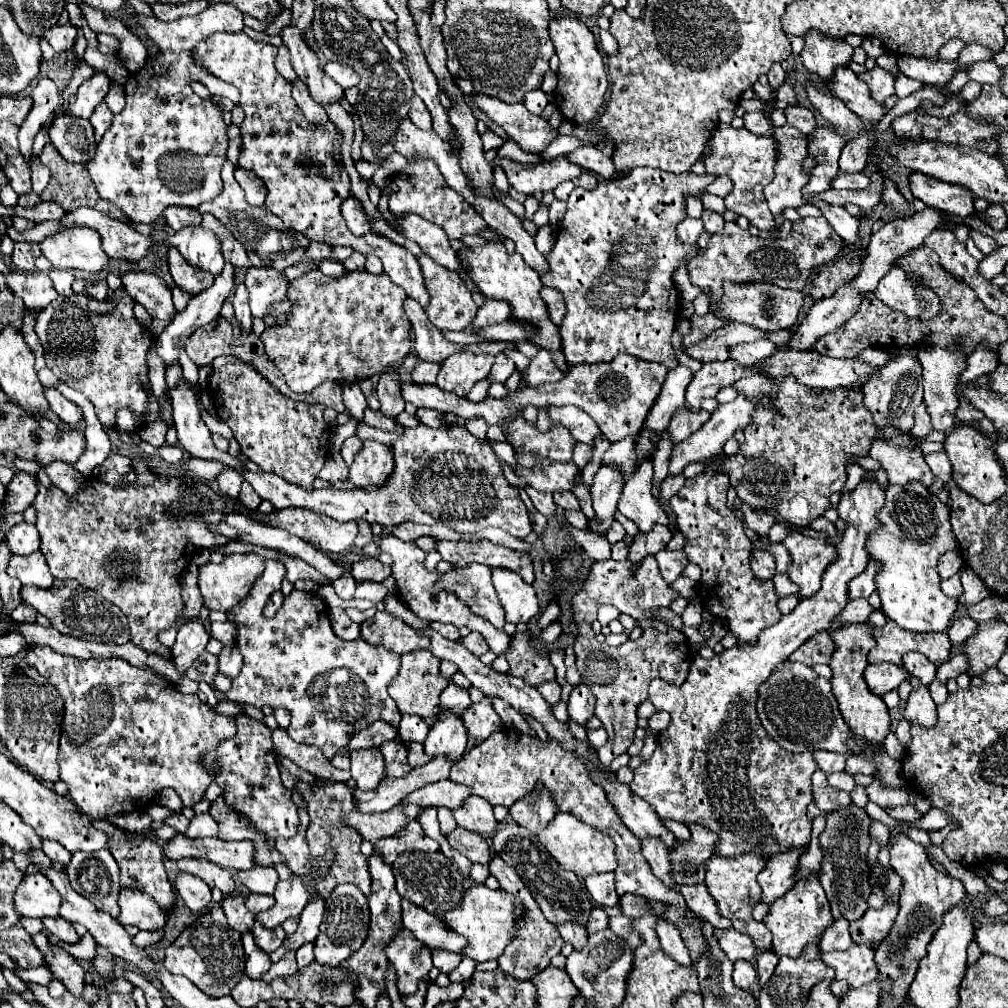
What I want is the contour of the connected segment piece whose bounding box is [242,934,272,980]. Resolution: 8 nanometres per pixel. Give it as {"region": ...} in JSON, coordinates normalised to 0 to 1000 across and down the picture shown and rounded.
{"region":[[[242,927],[240,935],[242,935],[242,944],[244,944],[244,968],[248,968],[250,972],[258,972],[270,954],[266,946],[254,938],[250,927]]]}

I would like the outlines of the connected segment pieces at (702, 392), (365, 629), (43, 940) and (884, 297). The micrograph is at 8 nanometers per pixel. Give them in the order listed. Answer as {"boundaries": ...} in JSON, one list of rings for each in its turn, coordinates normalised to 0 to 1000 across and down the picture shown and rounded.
{"boundaries":[[[[720,357],[720,359],[700,359],[687,375],[687,381],[683,381],[681,387],[681,399],[687,403],[687,407],[694,407],[696,395],[708,395],[710,389],[718,383],[726,383],[730,375],[740,375],[746,371],[754,371],[756,363],[736,363],[732,359]]],[[[373,607],[369,613],[359,617],[359,633],[373,641],[381,641],[383,645],[393,647],[397,651],[413,643],[427,641],[425,631],[415,629],[405,619],[383,607]]],[[[40,925],[40,927],[32,929],[32,933],[44,944],[44,948],[46,948],[44,954],[48,958],[52,958],[52,968],[56,972],[60,972],[71,988],[81,990],[81,984],[83,984],[83,962],[81,962],[81,958],[67,944],[52,940],[48,937],[46,927]]],[[[885,266],[869,286],[869,296],[885,308],[897,310],[903,315],[927,315],[933,310],[933,298],[925,288],[913,284],[913,280],[901,276],[897,268]]]]}

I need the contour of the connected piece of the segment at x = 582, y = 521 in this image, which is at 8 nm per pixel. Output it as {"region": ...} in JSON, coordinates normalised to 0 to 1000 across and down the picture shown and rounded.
{"region":[[[560,506],[560,514],[571,524],[581,524],[581,512],[577,510],[577,506]]]}

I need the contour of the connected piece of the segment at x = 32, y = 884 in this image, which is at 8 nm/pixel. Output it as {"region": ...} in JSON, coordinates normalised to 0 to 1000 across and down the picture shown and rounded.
{"region":[[[42,867],[26,869],[14,887],[14,895],[18,907],[30,911],[48,911],[48,909],[54,911],[60,907],[60,899],[62,899],[62,891],[58,883]]]}

